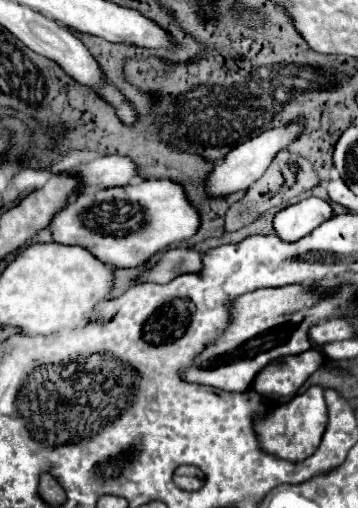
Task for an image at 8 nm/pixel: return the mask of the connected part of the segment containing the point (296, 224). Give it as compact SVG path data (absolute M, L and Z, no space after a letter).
M306 198L274 216L274 232L284 242L296 242L318 228L318 224L328 220L328 214L332 214L328 202L320 198Z

